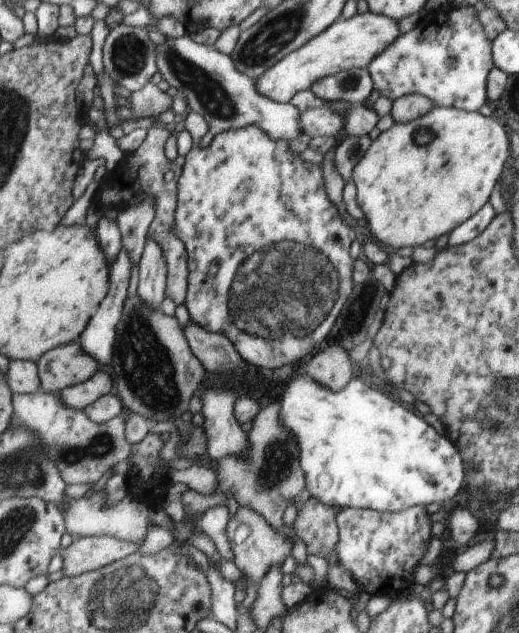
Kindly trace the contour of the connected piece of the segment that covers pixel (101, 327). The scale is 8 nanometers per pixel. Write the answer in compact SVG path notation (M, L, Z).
M121 245L121 251L115 259L115 263L111 263L109 274L109 289L105 299L101 301L101 311L97 311L97 319L93 319L88 322L87 329L84 330L84 334L80 335L78 342L80 346L84 348L85 352L88 352L90 356L94 356L100 363L100 365L109 365L113 361L113 341L115 341L115 327L119 323L119 317L121 317L121 311L123 311L123 305L125 299L127 299L127 287L129 287L129 278L131 277L132 263L129 259L129 253L123 249Z

